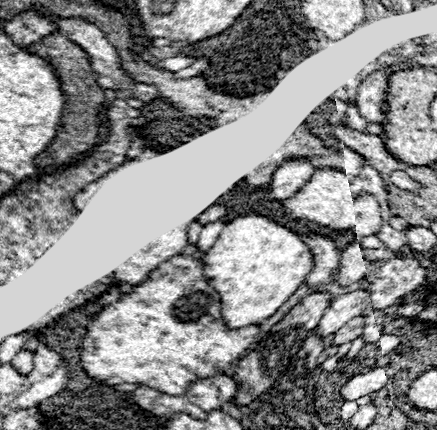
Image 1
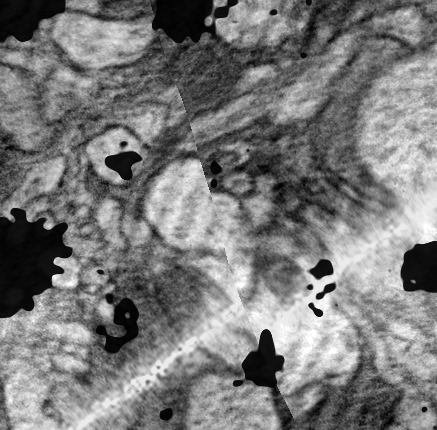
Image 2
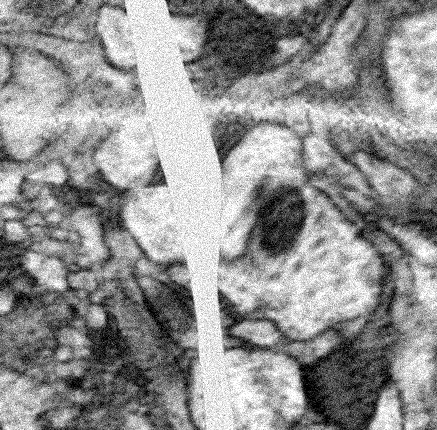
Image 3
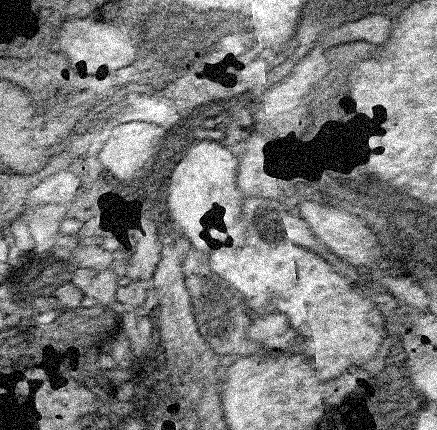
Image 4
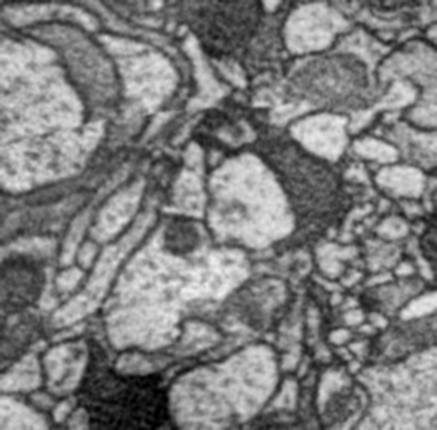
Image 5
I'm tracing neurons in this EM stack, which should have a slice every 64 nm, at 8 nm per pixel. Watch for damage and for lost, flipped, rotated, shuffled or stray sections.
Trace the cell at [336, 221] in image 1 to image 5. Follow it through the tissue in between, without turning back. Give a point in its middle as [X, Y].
[328, 137]

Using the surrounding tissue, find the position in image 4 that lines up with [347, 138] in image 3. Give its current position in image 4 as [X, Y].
[295, 193]

